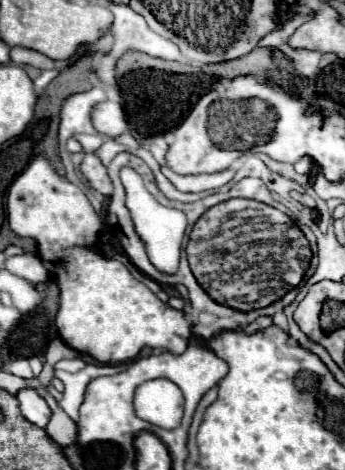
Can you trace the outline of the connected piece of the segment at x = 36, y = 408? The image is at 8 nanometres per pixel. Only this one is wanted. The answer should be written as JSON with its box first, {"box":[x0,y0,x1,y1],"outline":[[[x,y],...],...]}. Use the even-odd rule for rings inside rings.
{"box":[17,387,51,427],"outline":[[[31,387],[19,389],[17,395],[19,405],[21,405],[21,413],[25,419],[29,419],[31,423],[35,423],[37,427],[45,427],[49,423],[51,417],[51,407],[47,405],[47,401]]]}

